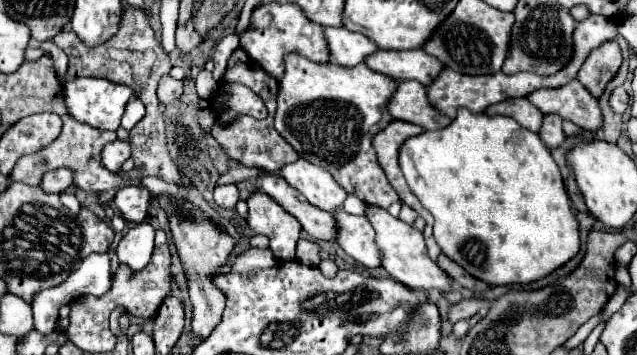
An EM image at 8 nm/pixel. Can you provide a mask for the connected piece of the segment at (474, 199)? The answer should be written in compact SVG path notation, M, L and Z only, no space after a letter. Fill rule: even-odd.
M460 109L458 117L448 125L446 129L440 131L424 131L422 135L410 137L402 147L400 147L400 167L404 171L404 177L410 185L410 189L416 193L420 203L434 215L434 239L440 245L442 253L448 255L452 261L456 261L460 267L464 267L472 277L496 287L496 285L530 285L538 279L544 279L552 271L560 269L566 265L578 251L580 251L580 225L576 215L572 213L570 199L566 201L566 189L564 181L560 175L560 169L556 161L552 159L550 151L546 145L540 141L540 137L524 127L520 127L516 121L508 117L488 117L488 115L474 115L468 109Z

